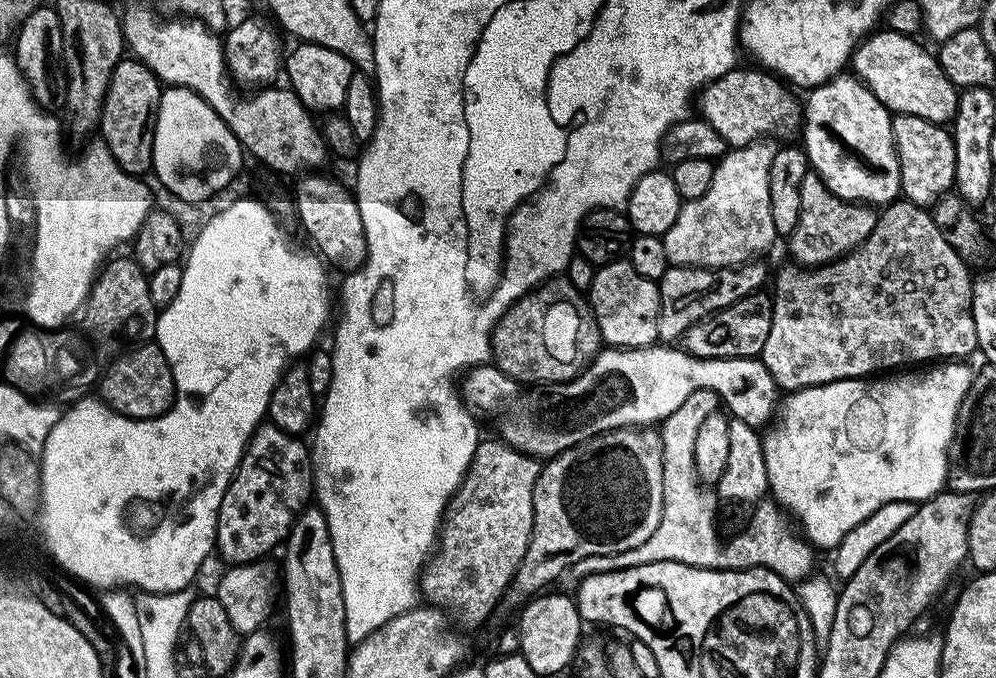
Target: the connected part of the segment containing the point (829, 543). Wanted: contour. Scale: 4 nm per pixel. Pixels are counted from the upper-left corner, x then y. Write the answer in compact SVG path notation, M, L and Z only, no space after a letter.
M936 362L919 370L908 370L903 374L884 374L879 378L857 378L854 380L835 380L813 388L799 388L796 392L788 392L778 408L774 423L763 433L764 457L766 458L766 474L768 475L768 492L789 517L798 525L799 531L813 549L828 548L834 550L874 510L886 506L886 502L910 500L923 502L939 492L945 491L948 482L948 448L956 433L956 415L962 406L965 394L970 390L974 368L968 362Z

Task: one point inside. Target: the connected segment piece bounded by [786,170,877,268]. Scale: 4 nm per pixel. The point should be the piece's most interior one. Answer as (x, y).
(828, 228)

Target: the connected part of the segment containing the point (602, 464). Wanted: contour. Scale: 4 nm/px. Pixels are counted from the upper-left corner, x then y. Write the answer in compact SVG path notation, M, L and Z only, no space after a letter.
M652 426L615 428L590 438L570 450L553 456L540 469L534 486L534 522L530 546L516 572L514 592L531 598L547 589L563 572L567 573L582 558L613 556L634 550L658 530L662 518L662 442Z

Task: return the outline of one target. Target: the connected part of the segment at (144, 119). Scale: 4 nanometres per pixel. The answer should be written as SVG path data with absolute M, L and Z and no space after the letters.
M125 58L114 66L104 109L100 115L99 135L124 172L143 177L152 172L154 158L154 126L160 105L161 81L147 68L143 60Z

